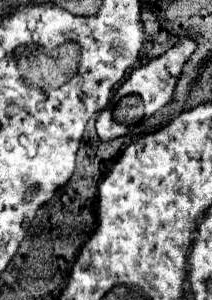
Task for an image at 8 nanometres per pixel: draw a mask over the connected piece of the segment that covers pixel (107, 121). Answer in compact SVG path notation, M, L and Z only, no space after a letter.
M110 106L106 112L100 112L100 116L98 116L96 130L98 130L100 140L114 140L114 138L128 134L128 126L116 122L112 116L112 110L114 110L114 106Z

